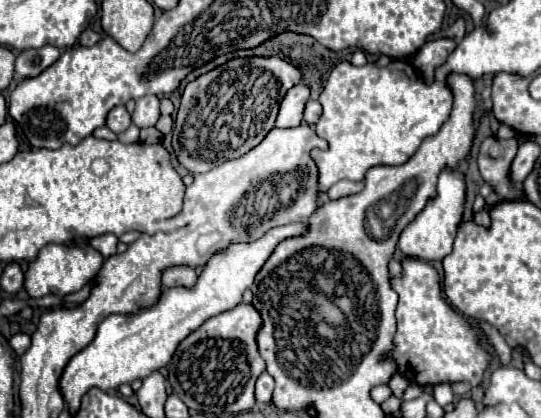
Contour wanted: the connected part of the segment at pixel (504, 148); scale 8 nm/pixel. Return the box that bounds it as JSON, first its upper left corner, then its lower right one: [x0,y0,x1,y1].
[478,137,522,199]

